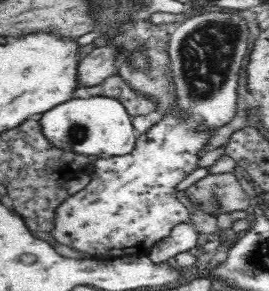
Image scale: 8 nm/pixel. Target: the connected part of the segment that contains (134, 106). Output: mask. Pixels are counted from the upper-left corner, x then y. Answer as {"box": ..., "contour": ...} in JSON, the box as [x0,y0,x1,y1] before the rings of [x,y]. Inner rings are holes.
{"box":[76,74,156,118],"contour":[[[118,74],[110,76],[106,82],[98,84],[98,86],[90,86],[90,88],[78,88],[76,96],[82,98],[94,98],[94,96],[106,96],[106,98],[116,98],[118,102],[122,102],[128,110],[128,114],[132,118],[136,116],[146,116],[150,112],[156,110],[156,104],[138,96],[136,90],[132,90],[132,86],[128,86]]]}

